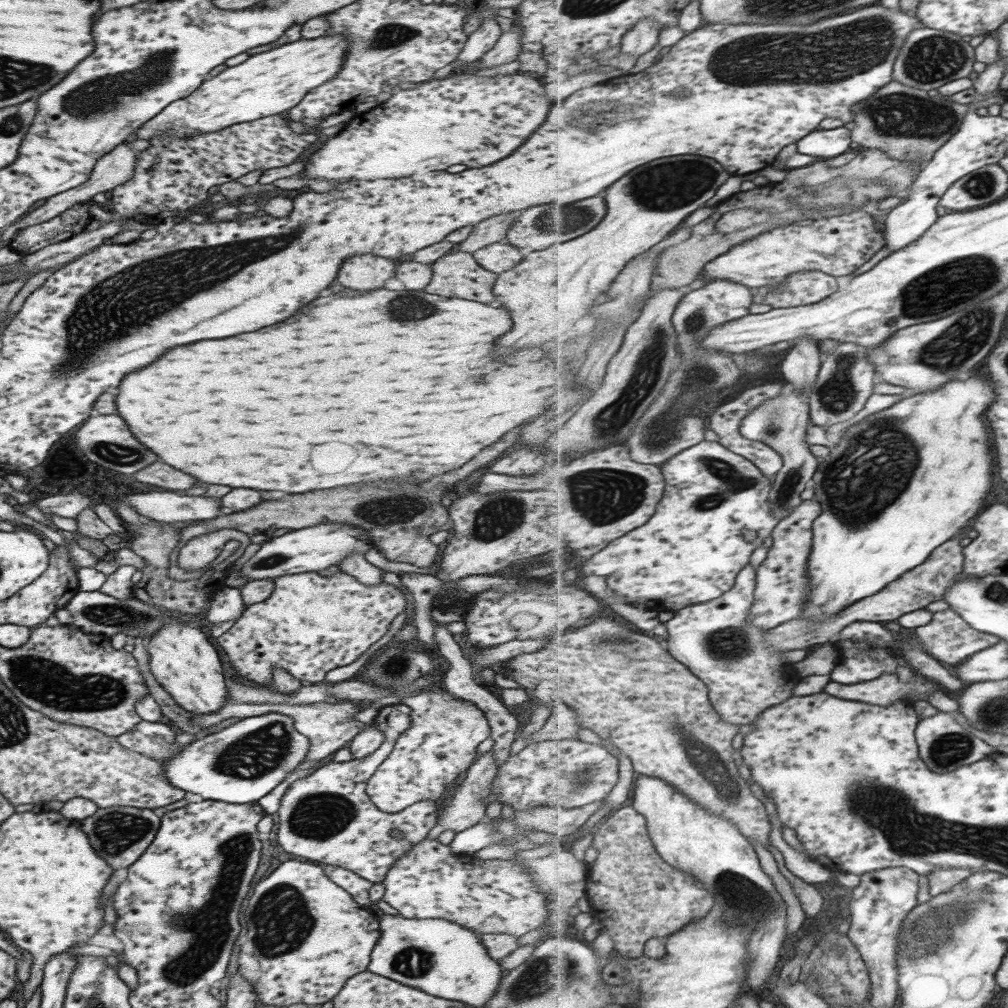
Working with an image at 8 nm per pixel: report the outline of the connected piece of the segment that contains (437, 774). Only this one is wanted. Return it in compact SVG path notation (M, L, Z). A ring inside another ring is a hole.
M439 689L406 695L400 700L410 708L409 728L394 742L385 760L368 778L365 792L381 812L401 812L420 800L439 800L455 778L463 776L474 761L477 745L490 736L487 719L481 709L468 700L457 699Z

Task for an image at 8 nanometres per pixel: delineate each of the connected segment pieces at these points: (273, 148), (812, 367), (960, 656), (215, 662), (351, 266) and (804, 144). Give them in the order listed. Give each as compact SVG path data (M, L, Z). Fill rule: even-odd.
M281 114L259 117L251 122L240 122L220 131L191 135L188 139L176 139L173 135L157 135L148 142L150 146L137 156L133 174L126 183L119 184L110 190L112 212L117 212L123 219L131 219L135 222L157 225L163 218L174 217L187 208L199 204L205 200L212 186L218 186L223 182L231 182L253 170L269 170L292 164L305 148L315 142L316 136L312 131L296 134L287 127L289 120Z
M813 337L798 338L785 357L782 372L787 382L796 389L811 390L820 375L824 355L817 343Z
M951 608L934 612L933 620L929 624L919 626L919 628L915 630L917 630L916 636L919 638L919 642L923 644L925 651L946 665L960 665L961 663L965 663L971 659L973 655L976 655L977 652L981 652L1000 643L999 636L978 631L976 628L973 628L956 609Z
M167 615L167 622L144 645L149 655L151 675L184 711L197 715L207 714L219 710L227 703L226 678L221 673L223 668L217 650L199 629L190 628L177 619L170 620Z
M351 256L347 258L339 272L337 272L337 284L351 288L351 290L375 290L383 288L385 280L393 276L393 262L377 256Z
M843 126L843 128L833 128L833 130L811 132L797 146L801 154L809 154L817 158L835 158L849 152L851 144L853 144L851 130Z

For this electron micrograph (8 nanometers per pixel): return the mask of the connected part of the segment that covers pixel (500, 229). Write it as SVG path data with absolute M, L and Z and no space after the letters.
M520 211L506 212L490 216L475 226L471 232L461 241L455 244L454 248L461 252L475 252L478 248L483 248L495 242L504 242L506 230L514 218L520 215Z

